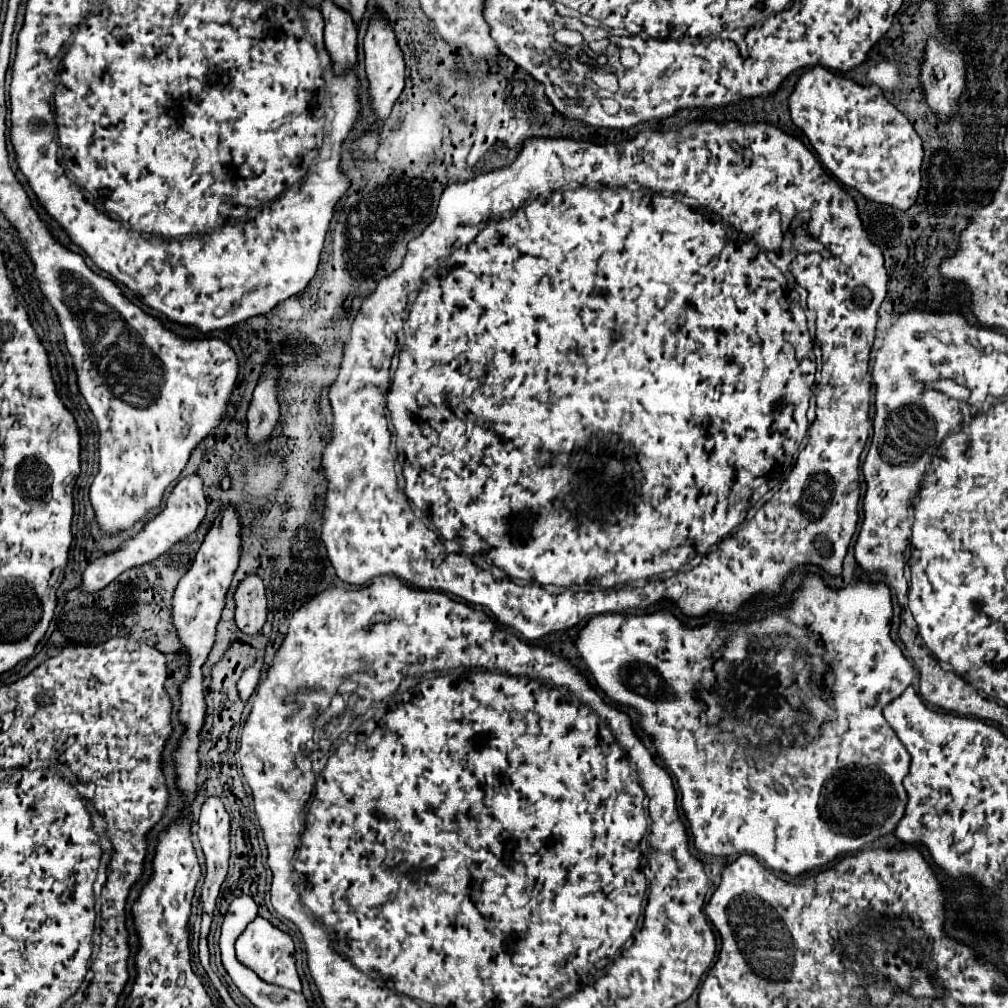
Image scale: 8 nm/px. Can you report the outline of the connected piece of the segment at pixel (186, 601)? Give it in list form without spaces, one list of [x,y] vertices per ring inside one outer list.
[[[224,508],[216,522],[212,524],[210,532],[206,534],[196,560],[192,568],[184,574],[184,578],[178,582],[178,588],[174,592],[174,614],[172,622],[178,630],[182,648],[188,654],[188,664],[190,664],[190,676],[184,680],[180,686],[180,720],[188,728],[178,752],[176,752],[176,770],[178,770],[178,786],[182,788],[184,796],[192,800],[196,796],[196,774],[198,774],[198,746],[200,738],[198,732],[204,724],[204,714],[206,714],[206,704],[204,704],[204,688],[202,688],[202,664],[206,662],[206,656],[214,644],[214,634],[216,634],[216,624],[220,620],[220,614],[224,610],[224,598],[228,592],[228,586],[232,582],[232,576],[238,568],[240,560],[240,522],[238,514],[232,508]]]

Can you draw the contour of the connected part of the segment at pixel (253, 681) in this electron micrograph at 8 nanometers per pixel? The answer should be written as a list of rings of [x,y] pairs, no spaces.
[[[258,660],[254,666],[250,666],[238,680],[238,694],[240,694],[240,700],[246,702],[254,690],[256,690],[256,684],[258,684],[258,678],[260,678],[260,668],[262,668],[262,660]]]

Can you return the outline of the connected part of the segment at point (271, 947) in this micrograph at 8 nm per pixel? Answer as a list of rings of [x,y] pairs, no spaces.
[[[256,916],[256,918],[246,926],[246,930],[238,936],[238,940],[236,940],[236,956],[238,956],[238,960],[240,960],[244,966],[252,968],[264,982],[278,984],[278,986],[290,988],[290,990],[294,990],[294,992],[300,992],[300,990],[302,990],[298,972],[296,972],[294,942],[292,942],[292,938],[290,938],[286,932],[278,930],[276,926],[272,926],[266,918]]]

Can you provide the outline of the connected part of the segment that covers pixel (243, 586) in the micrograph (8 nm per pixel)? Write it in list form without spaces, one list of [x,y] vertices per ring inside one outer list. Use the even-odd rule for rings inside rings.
[[[256,574],[244,578],[236,592],[234,592],[234,600],[236,600],[236,626],[248,634],[254,636],[260,632],[260,628],[266,622],[266,592],[264,592],[264,582],[262,578],[258,578]]]

